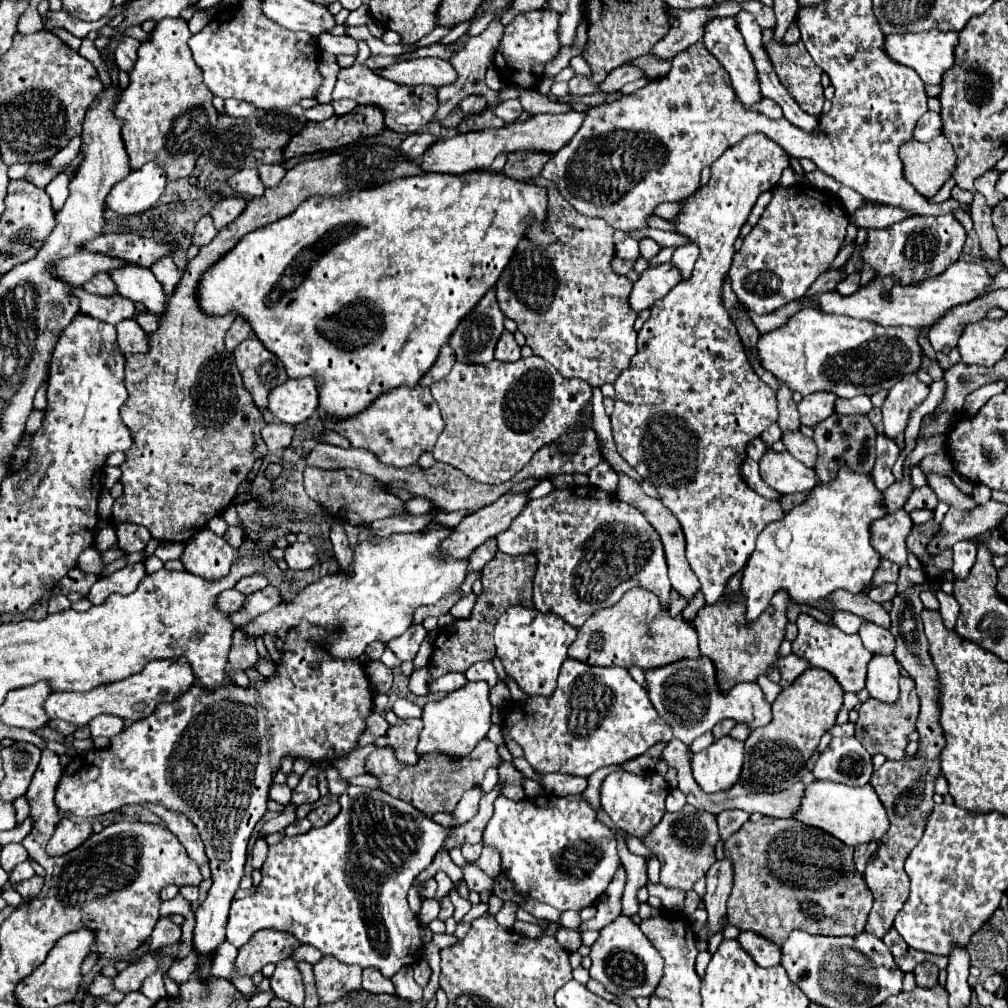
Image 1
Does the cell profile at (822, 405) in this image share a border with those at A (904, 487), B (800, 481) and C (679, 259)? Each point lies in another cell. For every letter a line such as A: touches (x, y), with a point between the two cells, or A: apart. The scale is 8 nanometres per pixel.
A: apart
B: apart
C: apart

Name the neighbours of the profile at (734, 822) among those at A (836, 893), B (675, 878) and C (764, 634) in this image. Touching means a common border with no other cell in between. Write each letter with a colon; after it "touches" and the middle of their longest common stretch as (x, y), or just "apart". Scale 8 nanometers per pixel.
A: touches (736, 830)
B: touches (717, 826)
C: apart

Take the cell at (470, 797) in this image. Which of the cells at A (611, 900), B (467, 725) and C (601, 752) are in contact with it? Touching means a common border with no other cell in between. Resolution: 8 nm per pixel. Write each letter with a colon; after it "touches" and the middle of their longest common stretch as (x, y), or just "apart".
A: apart
B: apart
C: apart

